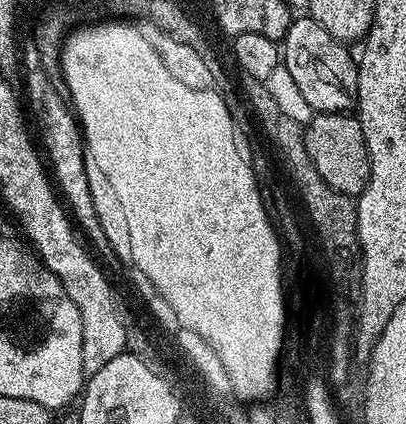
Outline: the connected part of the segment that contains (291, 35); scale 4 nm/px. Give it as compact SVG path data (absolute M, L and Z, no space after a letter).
M311 16L304 17L294 17L293 23L287 28L283 39L283 65L287 68L287 72L291 72L299 93L307 99L307 104L311 104L311 108L315 112L333 114L348 111L356 105L357 99L356 59L354 55L349 54L350 49L344 43L338 41L335 36L331 36L331 32L327 32L327 28L323 28L323 24L319 24Z

